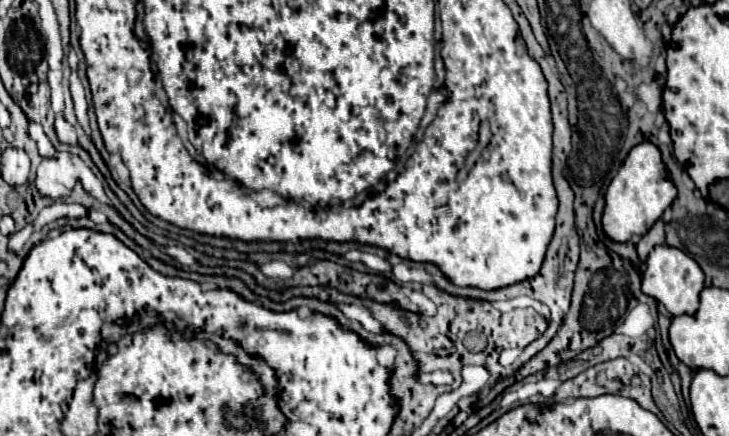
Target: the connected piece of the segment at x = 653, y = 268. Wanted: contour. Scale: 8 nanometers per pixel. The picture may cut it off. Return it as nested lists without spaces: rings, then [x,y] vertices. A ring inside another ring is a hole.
[[[656,246],[646,260],[646,272],[642,280],[642,292],[656,298],[666,306],[672,316],[694,316],[700,306],[700,292],[704,288],[704,272],[694,258],[672,246]]]

